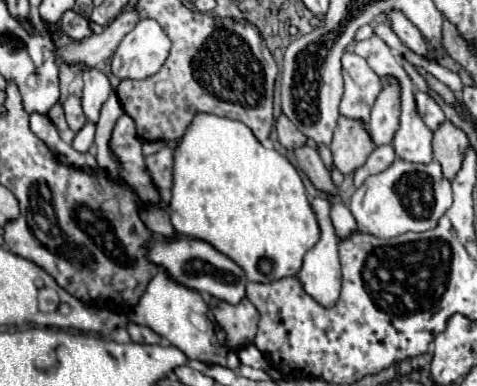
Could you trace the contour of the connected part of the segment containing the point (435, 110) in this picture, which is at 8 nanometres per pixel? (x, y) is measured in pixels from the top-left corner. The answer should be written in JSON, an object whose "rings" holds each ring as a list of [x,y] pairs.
{"rings":[[[415,93],[415,99],[417,99],[417,109],[419,109],[419,115],[423,117],[425,125],[435,131],[443,121],[445,121],[445,115],[441,111],[441,107],[427,95],[427,93]]]}

